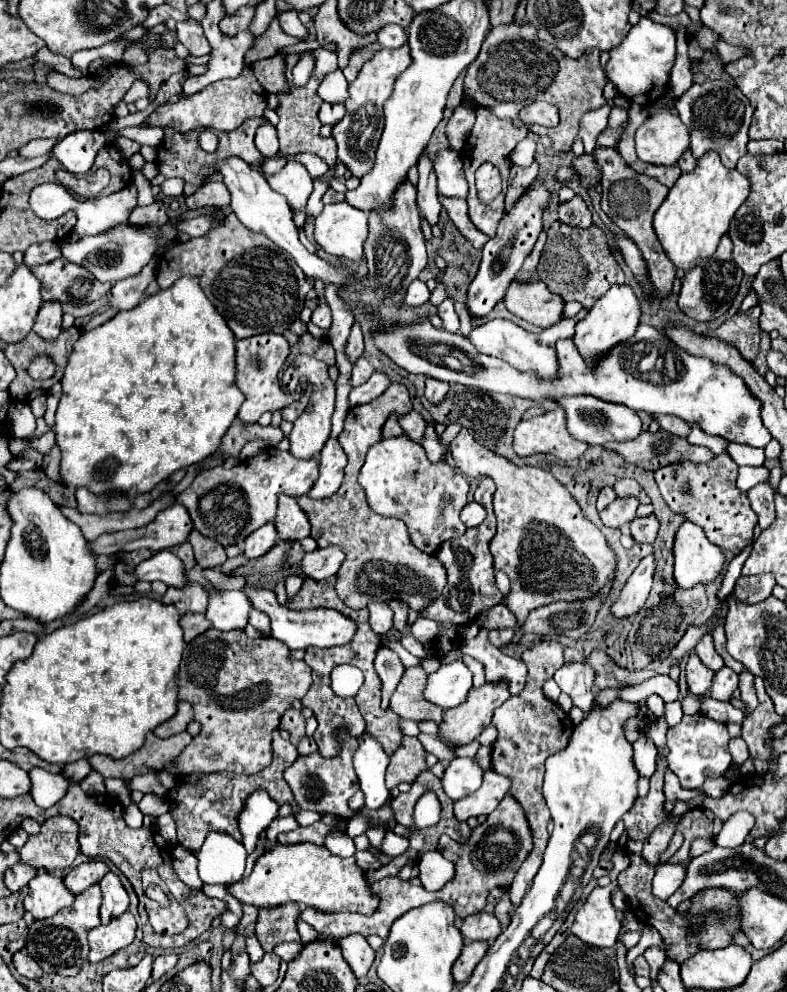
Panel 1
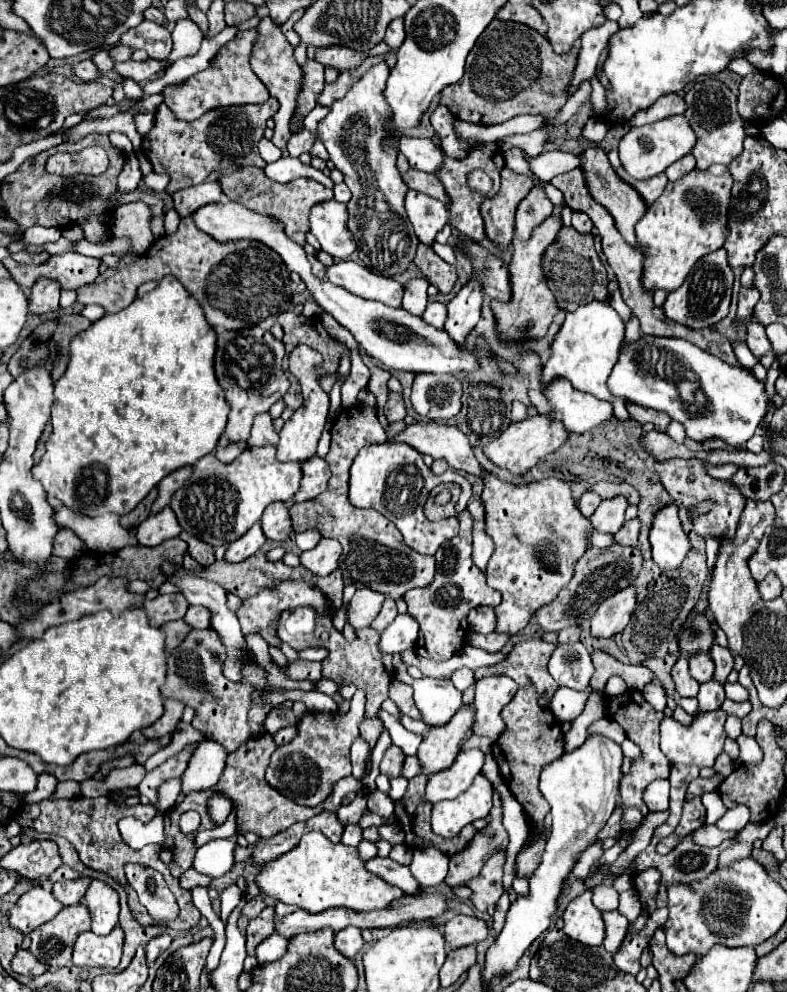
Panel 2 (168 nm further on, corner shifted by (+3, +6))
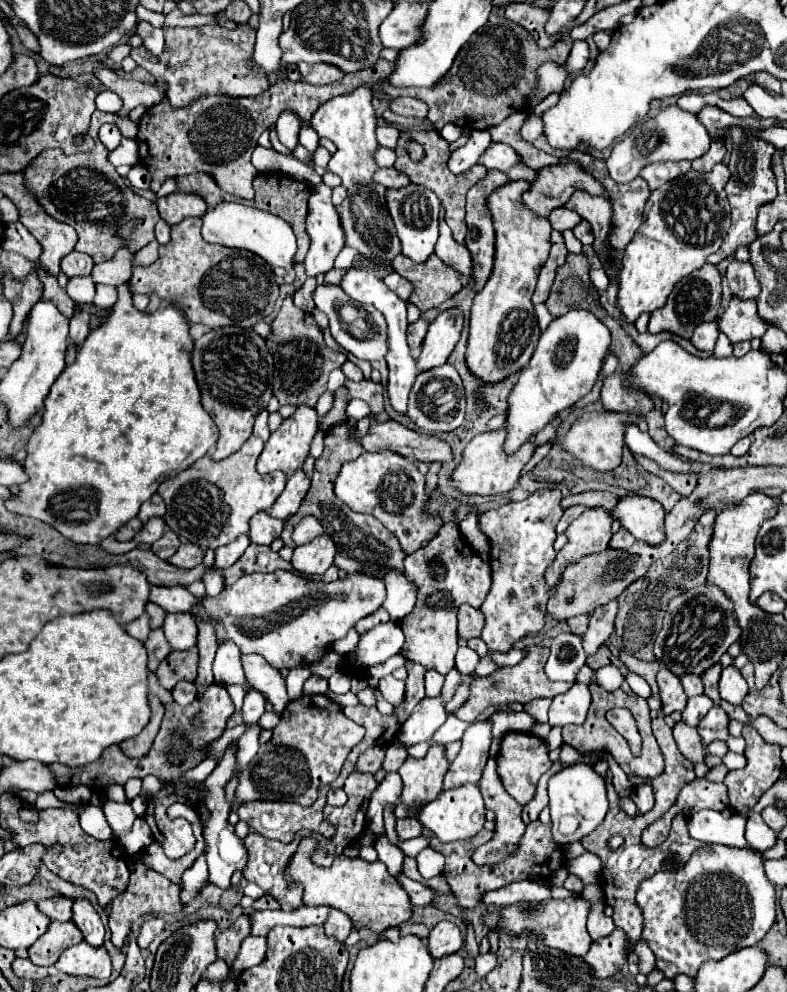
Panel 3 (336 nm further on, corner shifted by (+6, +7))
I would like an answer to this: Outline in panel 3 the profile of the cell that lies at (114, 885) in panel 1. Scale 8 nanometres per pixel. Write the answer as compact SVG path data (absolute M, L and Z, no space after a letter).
M77 899L73 905L73 921L85 935L85 941L91 945L103 945L105 939L105 925L97 913L97 909L91 905L89 899Z

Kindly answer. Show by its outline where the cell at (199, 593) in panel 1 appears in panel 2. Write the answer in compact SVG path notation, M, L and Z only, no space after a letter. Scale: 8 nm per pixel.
M164 594L154 600L144 600L142 608L146 610L152 626L162 626L170 620L180 620L188 610L188 602L182 594Z

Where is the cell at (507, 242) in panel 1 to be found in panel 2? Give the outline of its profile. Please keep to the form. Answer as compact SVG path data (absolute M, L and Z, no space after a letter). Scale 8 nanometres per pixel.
M476 278L468 282L456 298L448 302L448 318L444 322L444 332L458 344L462 346L470 330L476 326L480 320L480 308L482 308L482 288Z

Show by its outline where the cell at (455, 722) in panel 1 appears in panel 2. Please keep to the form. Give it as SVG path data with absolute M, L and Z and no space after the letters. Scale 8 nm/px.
M474 706L460 708L444 728L430 728L428 736L418 748L418 760L424 776L448 770L456 760L462 744L468 740L466 732L474 722Z

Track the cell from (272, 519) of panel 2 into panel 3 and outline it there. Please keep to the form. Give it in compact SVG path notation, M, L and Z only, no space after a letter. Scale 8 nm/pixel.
M261 511L261 513L253 515L249 537L257 545L271 545L281 535L281 531L283 531L283 521Z

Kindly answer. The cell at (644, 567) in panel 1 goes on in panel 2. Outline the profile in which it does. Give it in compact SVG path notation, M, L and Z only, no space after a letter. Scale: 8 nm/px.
M628 586L614 594L612 598L606 598L606 602L600 604L596 614L590 618L590 634L594 638L612 638L618 632L622 632L634 612L636 606L636 590L634 586Z

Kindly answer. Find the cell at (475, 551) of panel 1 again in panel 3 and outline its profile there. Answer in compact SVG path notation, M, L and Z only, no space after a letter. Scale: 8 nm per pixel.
M449 521L441 527L433 541L405 557L405 575L417 587L417 603L401 621L401 629L405 629L405 649L401 649L401 653L409 661L421 663L427 669L437 669L441 675L447 675L455 665L459 605L469 603L471 607L481 607L491 591L489 563L473 553L475 551L463 539L459 525Z

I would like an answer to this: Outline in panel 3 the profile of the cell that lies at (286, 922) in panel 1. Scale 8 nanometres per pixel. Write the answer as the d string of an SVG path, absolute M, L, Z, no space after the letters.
M243 913L235 923L231 923L229 929L225 929L217 939L217 955L227 961L231 967L237 959L237 953L241 949L241 941L251 933L251 917Z

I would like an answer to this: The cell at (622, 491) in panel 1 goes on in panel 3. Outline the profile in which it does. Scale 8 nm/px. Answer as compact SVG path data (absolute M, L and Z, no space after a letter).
M585 491L577 495L569 495L563 499L563 507L571 505L585 505L585 507L605 507L605 509L615 509L619 503L619 497L609 491Z

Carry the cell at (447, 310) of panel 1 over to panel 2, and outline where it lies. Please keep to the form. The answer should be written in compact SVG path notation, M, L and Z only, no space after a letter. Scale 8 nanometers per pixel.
M428 302L426 310L422 314L422 320L434 328L442 328L446 322L446 306L440 302Z

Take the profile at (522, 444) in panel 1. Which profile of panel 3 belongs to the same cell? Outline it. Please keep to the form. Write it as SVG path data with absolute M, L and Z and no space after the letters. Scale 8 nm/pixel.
M507 429L487 431L487 433L473 437L473 441L465 447L463 461L457 465L457 469L453 473L453 481L457 483L457 487L463 493L495 495L495 493L505 493L505 491L511 491L517 487L521 471L529 463L529 459L533 457L537 445L533 441L525 441L515 453L507 455L505 453L505 437L507 437Z

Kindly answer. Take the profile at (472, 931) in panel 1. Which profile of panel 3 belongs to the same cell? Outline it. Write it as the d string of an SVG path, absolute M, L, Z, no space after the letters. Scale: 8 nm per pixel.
M441 921L429 933L427 945L429 945L429 951L433 953L433 957L439 959L439 957L451 955L463 947L463 933L455 923Z

